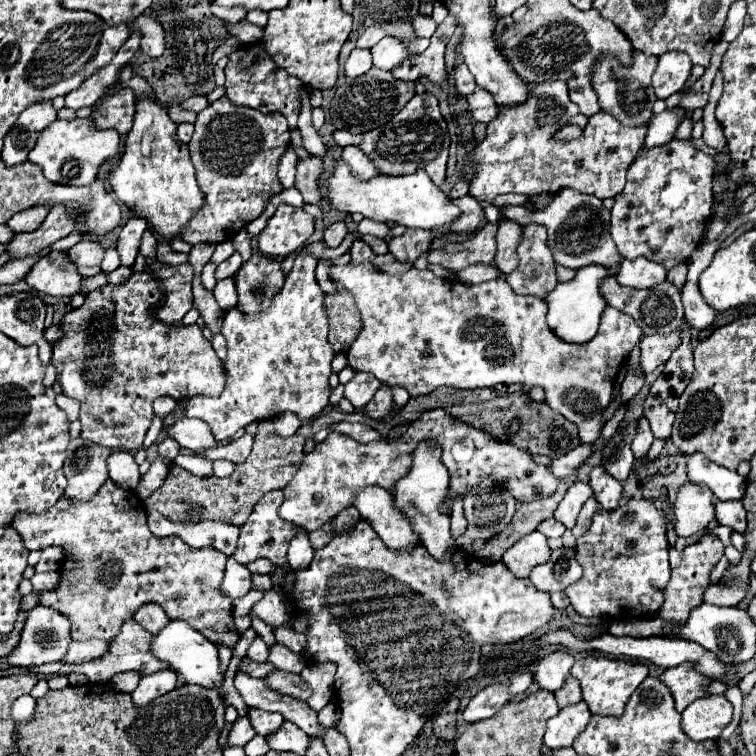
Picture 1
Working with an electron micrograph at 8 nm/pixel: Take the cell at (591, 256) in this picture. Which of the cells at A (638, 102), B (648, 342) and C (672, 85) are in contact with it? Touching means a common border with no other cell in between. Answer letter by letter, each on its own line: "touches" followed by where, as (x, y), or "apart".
A: apart
B: apart
C: apart

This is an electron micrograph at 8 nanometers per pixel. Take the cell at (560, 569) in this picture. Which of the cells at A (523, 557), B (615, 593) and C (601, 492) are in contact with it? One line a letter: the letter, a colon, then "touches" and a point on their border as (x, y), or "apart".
A: touches (540, 563)
B: touches (582, 569)
C: apart

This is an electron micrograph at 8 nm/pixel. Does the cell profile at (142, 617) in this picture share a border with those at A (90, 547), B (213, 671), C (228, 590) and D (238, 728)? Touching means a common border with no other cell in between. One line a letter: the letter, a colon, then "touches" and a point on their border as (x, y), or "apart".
A: touches (153, 603)
B: touches (162, 627)
C: apart
D: apart

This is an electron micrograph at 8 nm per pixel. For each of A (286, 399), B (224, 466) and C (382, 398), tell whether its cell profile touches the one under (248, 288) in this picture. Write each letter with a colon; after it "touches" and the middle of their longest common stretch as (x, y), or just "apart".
A: touches (267, 306)
B: apart
C: apart

